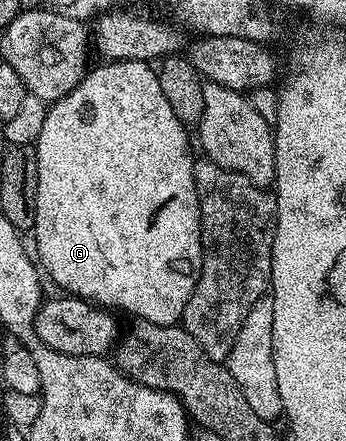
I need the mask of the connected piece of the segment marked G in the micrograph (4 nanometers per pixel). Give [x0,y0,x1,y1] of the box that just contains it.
[31,60,201,326]

